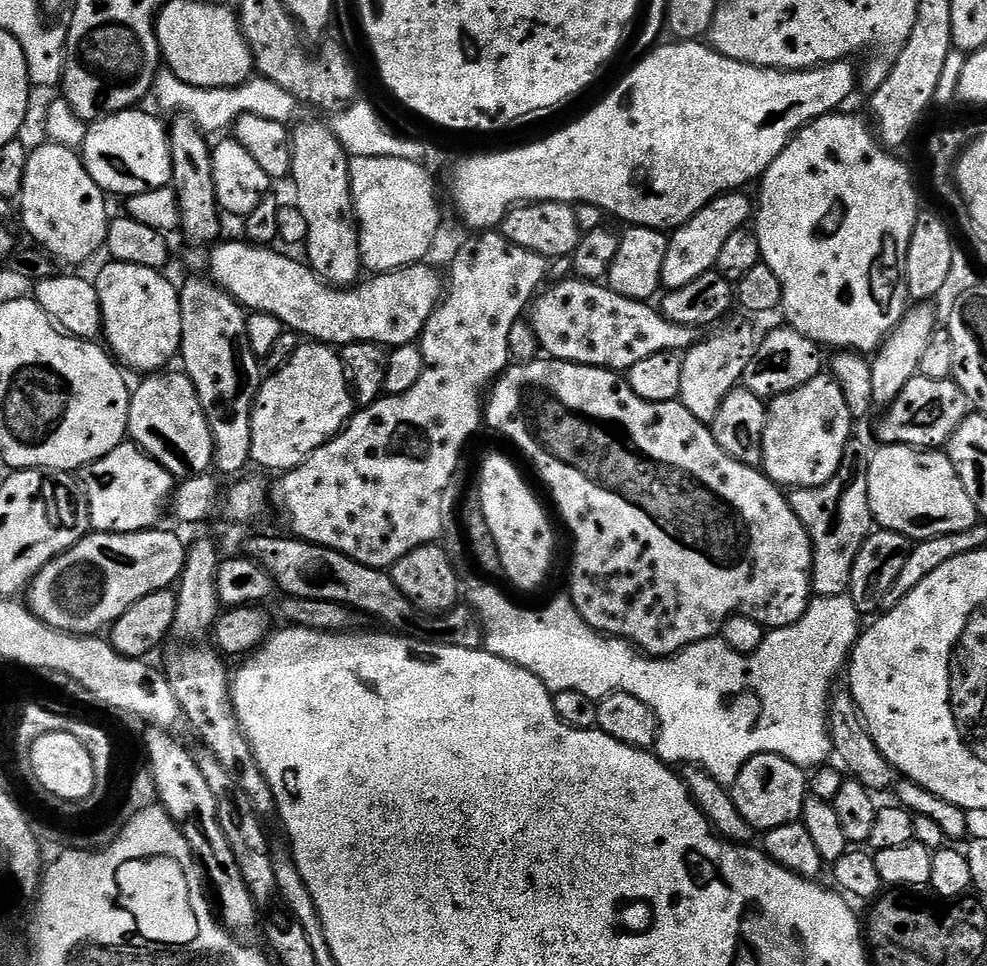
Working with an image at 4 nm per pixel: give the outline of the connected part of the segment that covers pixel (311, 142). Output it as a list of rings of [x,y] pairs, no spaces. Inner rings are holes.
[[[297,123],[290,132],[292,137],[290,184],[296,187],[294,207],[302,210],[302,215],[306,218],[308,231],[306,263],[326,284],[350,288],[361,279],[360,272],[362,273],[360,229],[356,223],[356,211],[352,209],[350,190],[348,169],[350,157],[338,142],[331,127],[325,123],[299,124]]]

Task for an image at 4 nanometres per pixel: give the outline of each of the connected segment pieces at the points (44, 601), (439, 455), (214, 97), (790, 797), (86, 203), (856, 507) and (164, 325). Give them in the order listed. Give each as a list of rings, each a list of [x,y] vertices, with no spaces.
[[[159,527],[145,528],[142,532],[97,532],[89,531],[88,535],[82,537],[74,546],[70,546],[70,550],[66,550],[62,554],[58,554],[46,566],[42,566],[42,570],[36,575],[31,584],[26,589],[26,603],[31,608],[32,613],[42,622],[46,622],[50,626],[54,626],[63,632],[74,632],[77,634],[96,634],[101,630],[107,629],[115,620],[122,618],[122,614],[126,614],[126,610],[130,610],[130,606],[134,606],[134,602],[138,602],[142,598],[146,598],[152,592],[163,592],[171,589],[177,583],[184,569],[184,554],[186,551],[185,541],[180,541],[172,532],[160,532]]]
[[[480,230],[469,235],[468,241],[459,251],[451,267],[447,269],[446,291],[440,304],[434,310],[434,314],[430,314],[424,327],[424,333],[420,335],[418,341],[424,355],[424,363],[427,365],[422,378],[418,378],[418,382],[414,382],[414,386],[410,386],[410,390],[406,390],[402,394],[385,395],[374,401],[370,407],[360,408],[345,424],[342,432],[332,437],[331,440],[327,440],[318,450],[314,450],[314,454],[310,454],[310,458],[306,458],[297,468],[291,468],[288,472],[283,473],[277,479],[280,481],[276,485],[274,483],[271,485],[271,503],[275,507],[277,504],[284,511],[284,516],[288,519],[289,529],[287,531],[295,539],[326,546],[330,550],[338,550],[342,554],[354,558],[354,562],[362,562],[362,566],[385,570],[391,569],[393,564],[399,562],[406,554],[410,554],[410,550],[418,550],[427,544],[435,544],[441,539],[439,536],[444,532],[444,491],[451,486],[452,479],[456,476],[456,467],[460,464],[460,455],[463,454],[468,439],[479,428],[482,428],[482,397],[489,391],[490,385],[499,380],[504,369],[509,367],[508,351],[512,348],[512,331],[515,330],[520,315],[523,312],[525,315],[529,311],[534,297],[541,291],[545,281],[549,279],[549,277],[547,278],[548,268],[550,268],[550,261],[546,257],[536,254],[534,250],[526,250],[525,247],[518,246],[515,242],[510,242],[510,238],[506,238],[503,231]]]
[[[162,70],[157,73],[152,94],[154,100],[156,96],[157,102],[164,109],[193,120],[205,134],[220,132],[223,128],[231,129],[236,120],[246,114],[258,114],[258,118],[267,118],[270,122],[278,122],[285,126],[291,125],[297,119],[295,116],[298,102],[295,98],[286,90],[282,90],[278,82],[270,82],[259,74],[233,88],[199,88],[182,82],[173,72]]]
[[[763,752],[750,758],[738,774],[738,778],[730,786],[734,806],[738,806],[738,814],[750,822],[757,830],[767,830],[792,820],[800,820],[800,811],[804,808],[806,795],[806,772],[794,762],[782,758],[773,752]]]
[[[43,142],[28,153],[26,162],[26,178],[22,178],[22,190],[18,197],[20,220],[26,231],[32,235],[31,243],[39,246],[52,258],[64,264],[84,264],[96,251],[105,247],[104,239],[108,233],[108,204],[106,194],[90,178],[81,153],[74,148],[61,144]]]
[[[859,438],[848,441],[844,457],[830,482],[817,488],[793,488],[787,493],[788,505],[798,514],[798,522],[812,543],[812,590],[816,596],[842,596],[852,587],[858,550],[874,531],[870,502],[866,494],[867,448]]]
[[[108,262],[100,272],[100,277],[95,277],[94,283],[98,290],[100,309],[102,310],[103,339],[110,349],[111,355],[125,369],[133,368],[139,374],[155,374],[169,367],[168,360],[176,360],[182,342],[182,314],[180,313],[180,293],[177,285],[171,284],[164,277],[163,271],[134,266],[133,264],[117,264]]]

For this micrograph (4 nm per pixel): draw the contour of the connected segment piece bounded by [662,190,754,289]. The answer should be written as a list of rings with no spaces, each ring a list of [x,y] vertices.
[[[743,191],[725,192],[723,196],[714,198],[694,218],[690,218],[681,228],[675,229],[668,236],[666,250],[666,266],[662,266],[663,287],[665,289],[686,286],[686,282],[694,282],[698,274],[706,274],[715,269],[718,254],[722,245],[740,228],[745,227],[754,216],[754,200],[743,196]]]

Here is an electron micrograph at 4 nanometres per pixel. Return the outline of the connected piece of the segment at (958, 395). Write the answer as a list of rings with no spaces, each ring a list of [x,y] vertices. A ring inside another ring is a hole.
[[[917,375],[906,382],[906,390],[894,398],[892,404],[883,409],[884,417],[876,424],[876,436],[881,445],[905,444],[911,448],[940,450],[947,445],[949,438],[962,426],[970,414],[968,395],[955,380],[939,380]]]

